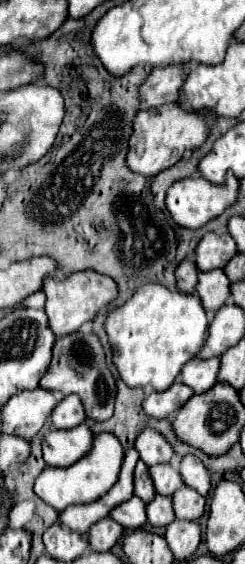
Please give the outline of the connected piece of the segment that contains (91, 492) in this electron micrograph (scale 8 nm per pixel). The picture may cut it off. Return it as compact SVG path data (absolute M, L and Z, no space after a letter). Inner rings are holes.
M112 433L94 435L90 451L82 459L78 459L74 465L70 465L70 467L46 467L34 483L34 493L44 503L54 507L56 511L64 511L66 507L78 505L78 503L92 503L94 499L100 499L116 483L122 459L124 459L124 449Z

